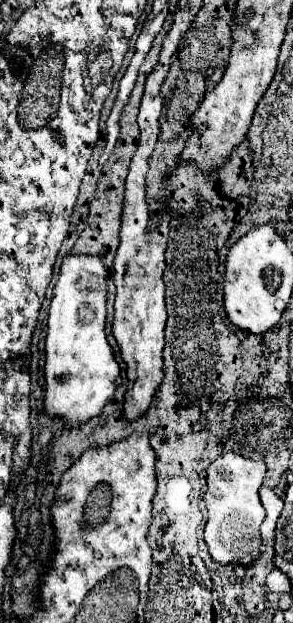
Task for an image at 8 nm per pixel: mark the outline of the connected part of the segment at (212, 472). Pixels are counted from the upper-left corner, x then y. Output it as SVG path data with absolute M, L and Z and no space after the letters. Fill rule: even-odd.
M223 454L207 468L205 506L209 512L205 524L205 542L217 564L249 566L259 558L259 526L265 520L265 508L259 500L259 488L265 478L265 464L247 460L239 454Z

